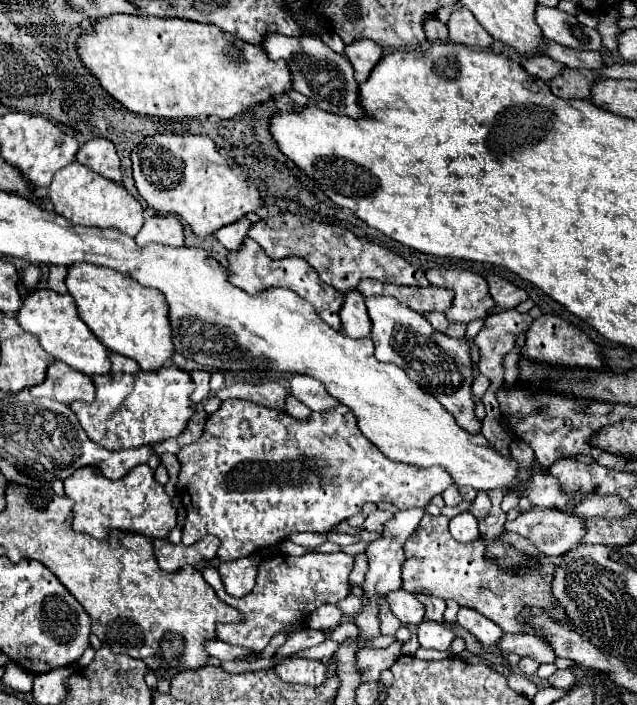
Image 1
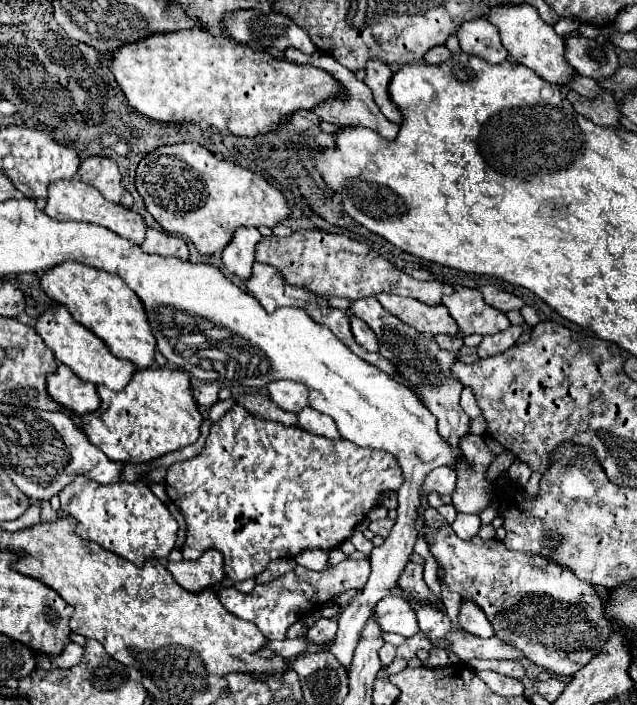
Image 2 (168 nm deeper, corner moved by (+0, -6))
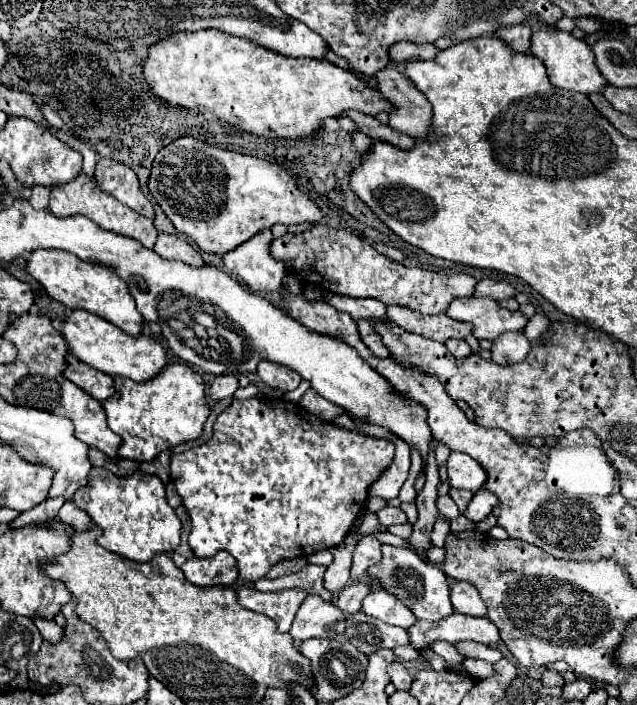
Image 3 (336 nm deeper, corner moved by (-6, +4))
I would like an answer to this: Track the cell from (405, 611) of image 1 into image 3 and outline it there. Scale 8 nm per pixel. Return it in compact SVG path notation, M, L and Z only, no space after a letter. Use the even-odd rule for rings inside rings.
M385 589L371 591L361 603L361 611L383 623L399 625L405 629L411 627L415 621L413 613L409 613L409 609L405 609L405 605L401 605L401 601L397 601L397 597L393 597L391 593L385 593Z

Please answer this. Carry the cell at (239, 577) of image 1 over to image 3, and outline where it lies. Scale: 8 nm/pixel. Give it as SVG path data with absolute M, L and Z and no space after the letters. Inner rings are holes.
M307 564L299 573L287 575L287 577L277 577L277 579L261 579L255 583L257 591L285 591L285 589L303 589L309 595L319 595L321 599L331 601L333 593L329 593L323 587L323 573L325 567L315 564Z

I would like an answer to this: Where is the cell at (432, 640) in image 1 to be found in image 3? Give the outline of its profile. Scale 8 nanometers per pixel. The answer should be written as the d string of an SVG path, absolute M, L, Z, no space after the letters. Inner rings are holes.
M391 545L381 547L381 561L375 563L373 567L367 569L367 575L371 579L377 579L379 585L395 595L399 601L403 601L417 619L427 619L427 621L441 621L441 617L447 617L453 613L451 601L449 601L449 585L445 573L435 567L425 563L413 549L399 549Z

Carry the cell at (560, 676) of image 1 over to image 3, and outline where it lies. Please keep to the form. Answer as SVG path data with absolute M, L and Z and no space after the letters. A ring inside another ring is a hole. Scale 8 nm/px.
M543 671L543 677L541 677L541 683L543 683L543 687L563 687L565 685L565 681L563 681L563 677L557 673L557 671Z

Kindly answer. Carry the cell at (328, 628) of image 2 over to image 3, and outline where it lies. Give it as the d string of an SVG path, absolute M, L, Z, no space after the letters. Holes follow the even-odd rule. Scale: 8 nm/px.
M357 581L357 583L351 583L347 587L341 589L341 593L337 595L335 599L335 605L345 611L345 613L357 613L361 611L361 601L363 597L369 593L369 585L367 581Z

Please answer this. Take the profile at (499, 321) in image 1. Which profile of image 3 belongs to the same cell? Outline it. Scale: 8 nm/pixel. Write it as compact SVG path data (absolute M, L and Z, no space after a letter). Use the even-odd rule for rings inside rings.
M507 333L505 337L499 337L499 341L493 341L491 355L497 365L515 365L525 361L529 351L531 343L523 333Z

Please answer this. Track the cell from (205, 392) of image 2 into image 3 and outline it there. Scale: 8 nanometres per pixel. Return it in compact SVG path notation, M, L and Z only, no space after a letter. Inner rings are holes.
M217 375L215 381L211 383L209 395L211 395L211 399L219 401L219 399L225 399L225 397L233 397L237 387L239 387L239 381L237 381L235 375Z

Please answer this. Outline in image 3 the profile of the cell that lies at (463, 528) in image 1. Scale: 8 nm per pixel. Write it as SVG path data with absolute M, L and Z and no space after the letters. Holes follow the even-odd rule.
M481 489L481 491L477 491L477 493L473 495L473 499L471 499L471 503L469 503L469 509L465 511L465 517L471 519L473 523L479 523L481 519L485 519L487 515L493 513L493 509L497 507L497 503L499 503L497 495L493 495L493 493L487 491L487 489Z

